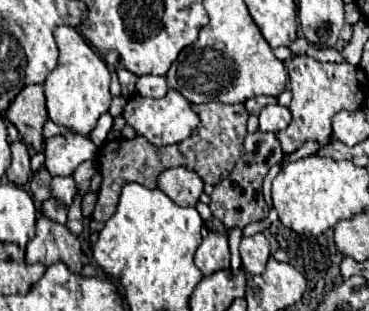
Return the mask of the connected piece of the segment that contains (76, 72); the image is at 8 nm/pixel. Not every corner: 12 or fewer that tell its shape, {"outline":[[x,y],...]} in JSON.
{"outline":[[56,27],[48,117],[90,135],[112,99],[110,71],[74,27]]}

